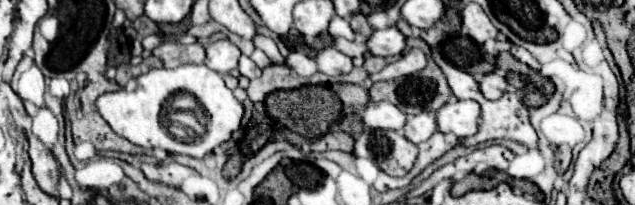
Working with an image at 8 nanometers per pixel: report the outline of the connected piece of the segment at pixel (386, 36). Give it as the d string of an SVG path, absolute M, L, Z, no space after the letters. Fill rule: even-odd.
M386 27L380 31L374 31L374 35L368 39L368 51L372 55L388 57L388 55L398 55L406 47L406 37L398 27Z

